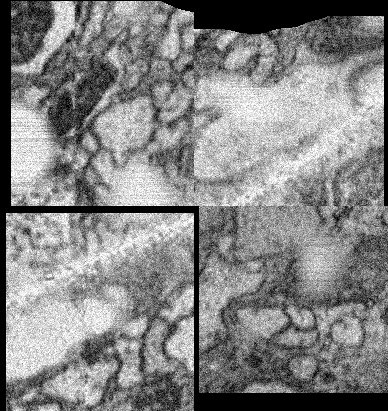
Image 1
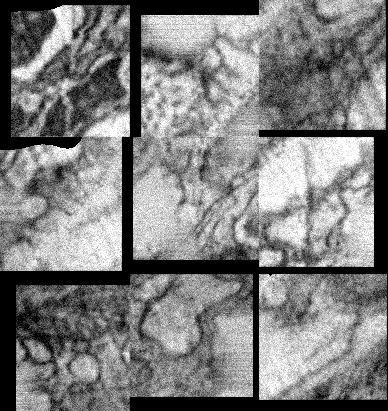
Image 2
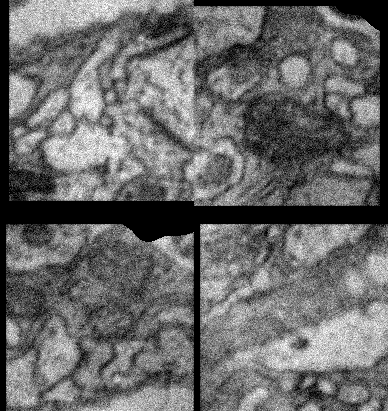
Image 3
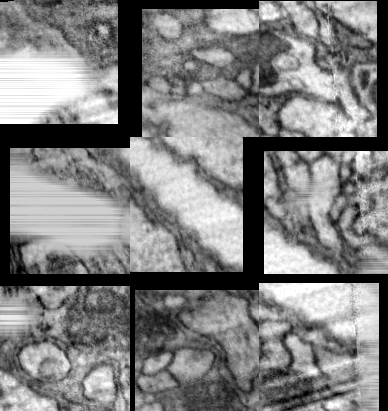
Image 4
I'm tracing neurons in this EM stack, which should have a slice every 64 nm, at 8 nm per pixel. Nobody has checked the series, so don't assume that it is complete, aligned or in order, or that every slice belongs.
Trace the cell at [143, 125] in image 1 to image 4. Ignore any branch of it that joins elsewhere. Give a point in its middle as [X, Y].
[323, 124]

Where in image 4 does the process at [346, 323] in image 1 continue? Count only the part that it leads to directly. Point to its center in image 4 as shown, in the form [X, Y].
[99, 386]

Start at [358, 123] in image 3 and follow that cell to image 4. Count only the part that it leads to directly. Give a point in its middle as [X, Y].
[189, 365]

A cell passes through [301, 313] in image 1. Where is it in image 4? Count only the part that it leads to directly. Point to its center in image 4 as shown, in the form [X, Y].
[158, 363]

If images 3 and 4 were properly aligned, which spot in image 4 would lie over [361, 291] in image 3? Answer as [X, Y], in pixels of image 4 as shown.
[183, 177]

